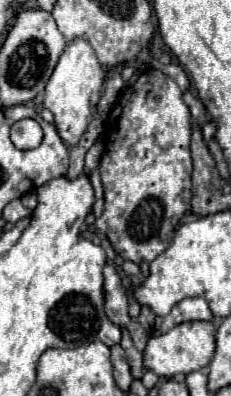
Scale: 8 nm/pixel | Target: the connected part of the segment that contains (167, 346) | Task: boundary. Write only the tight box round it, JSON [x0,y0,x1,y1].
[144,321,214,379]

